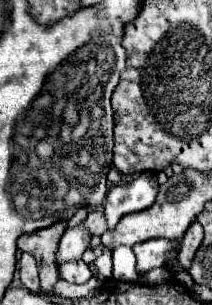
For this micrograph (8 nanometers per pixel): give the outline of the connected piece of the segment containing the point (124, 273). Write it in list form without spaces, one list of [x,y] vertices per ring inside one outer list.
[[[118,247],[114,255],[114,279],[118,281],[136,281],[136,257],[130,247]]]

